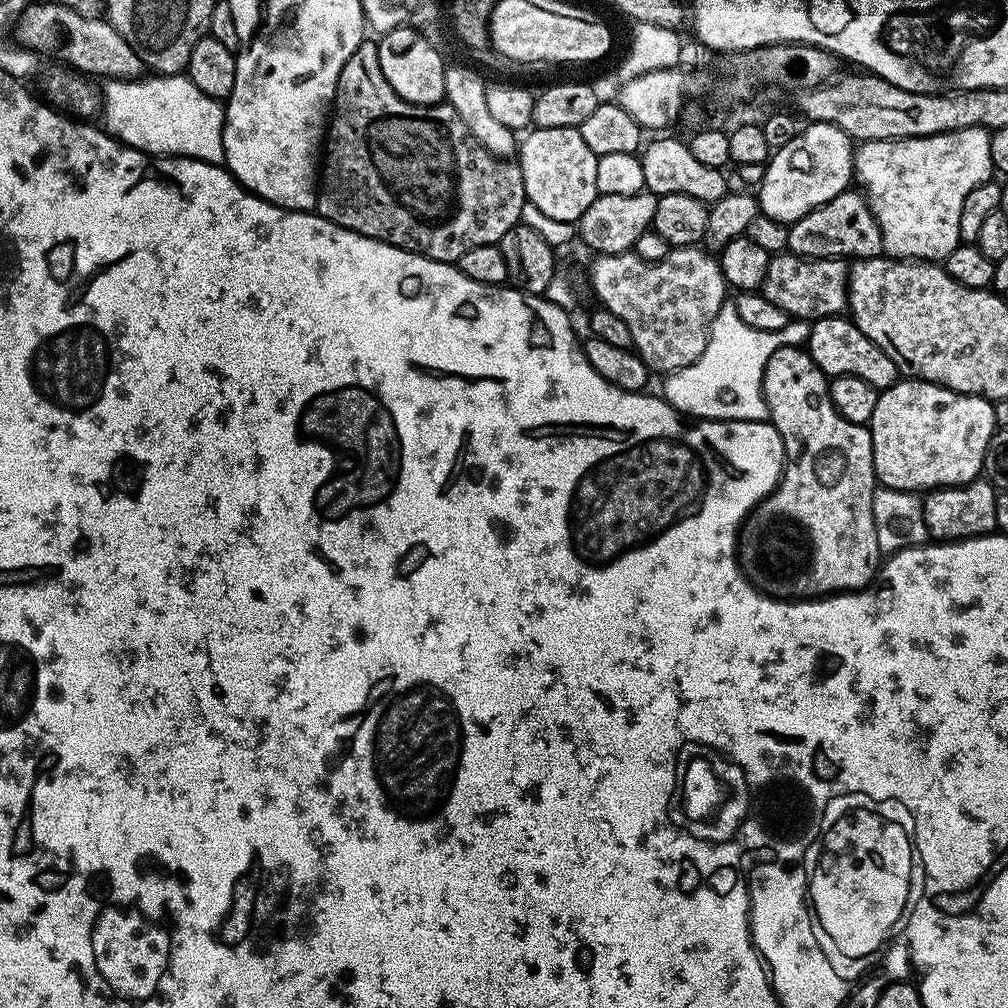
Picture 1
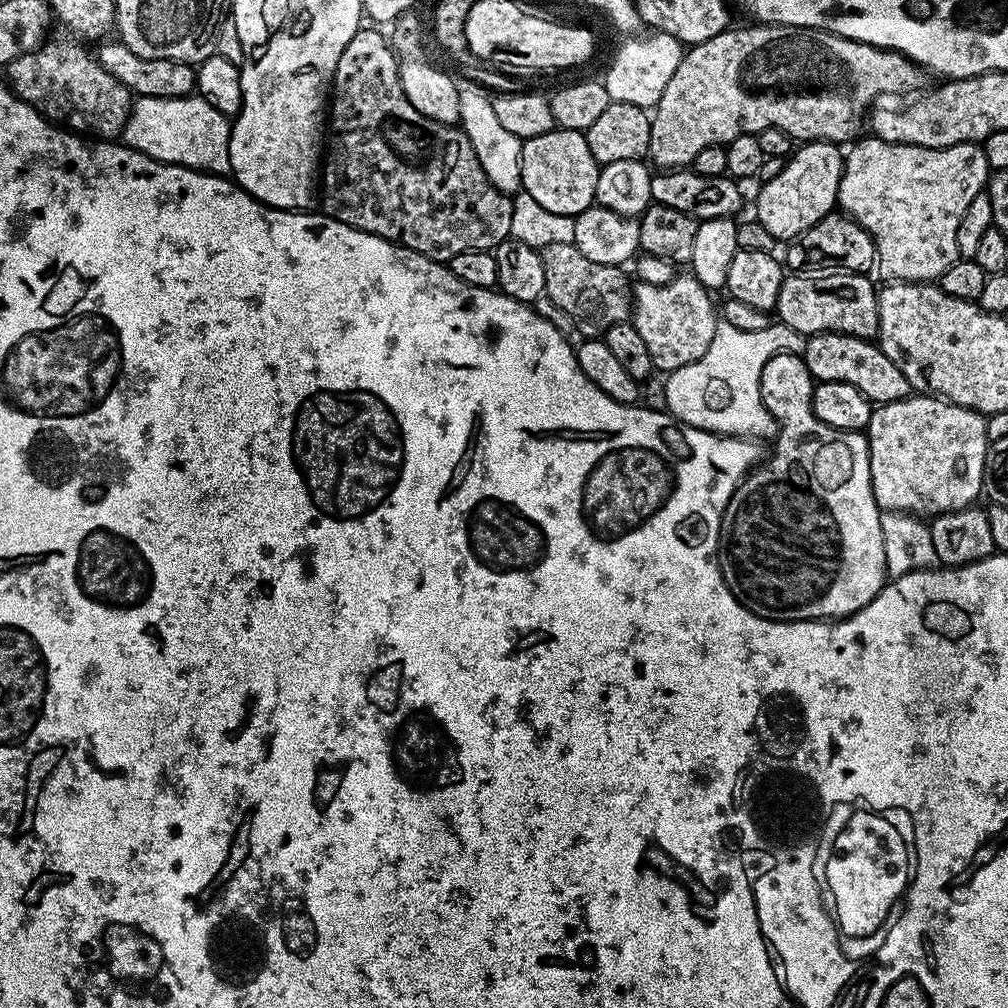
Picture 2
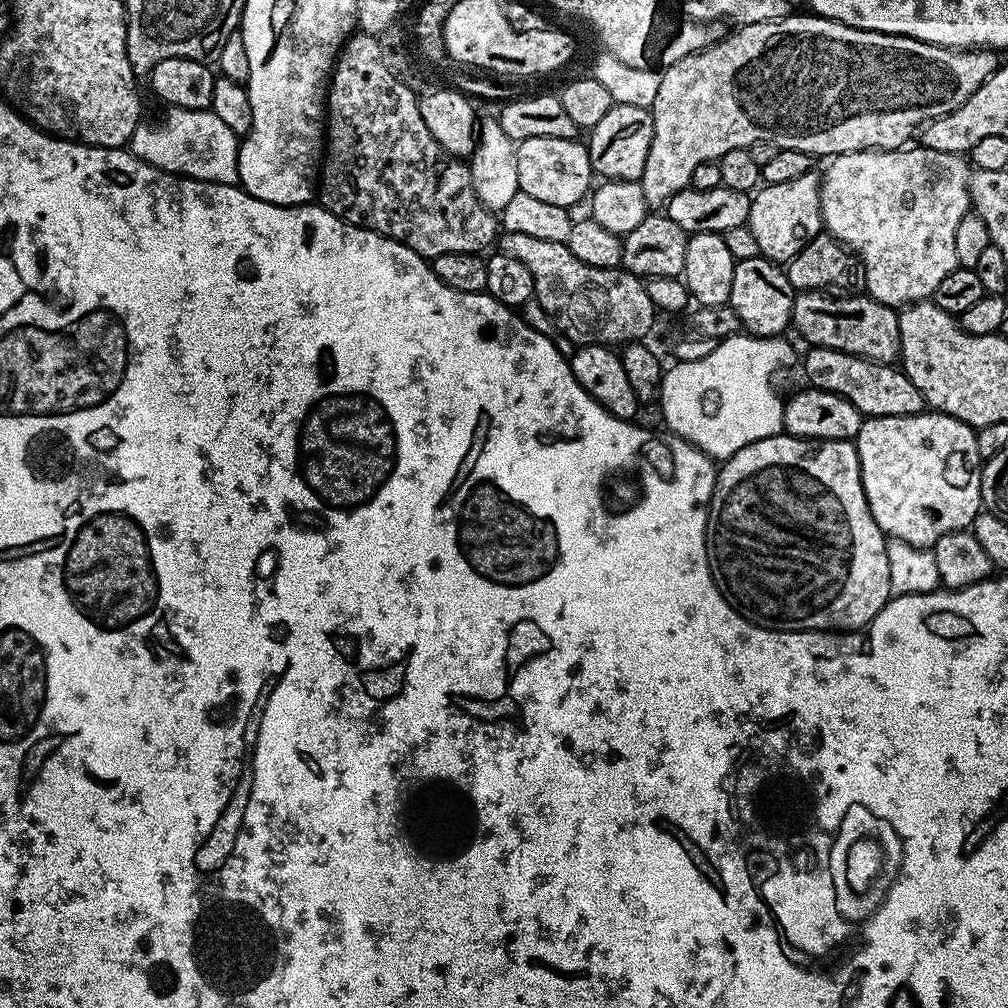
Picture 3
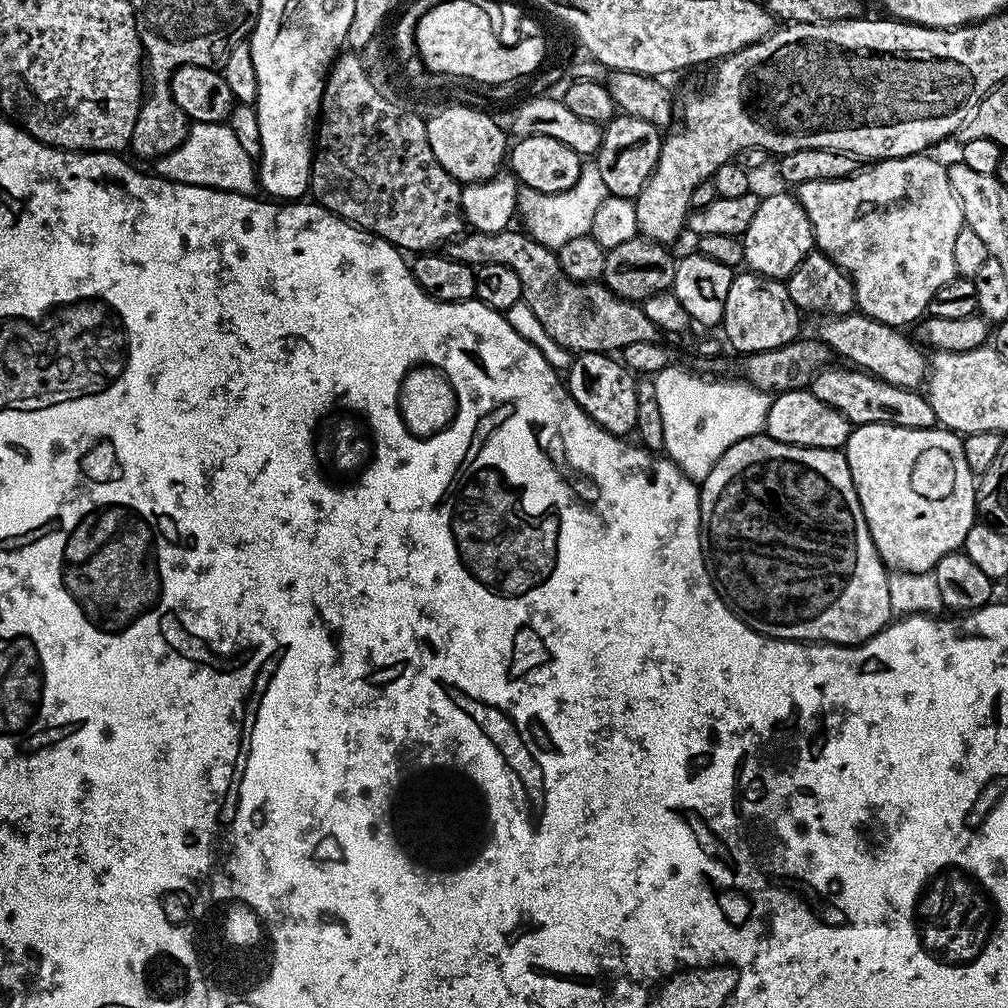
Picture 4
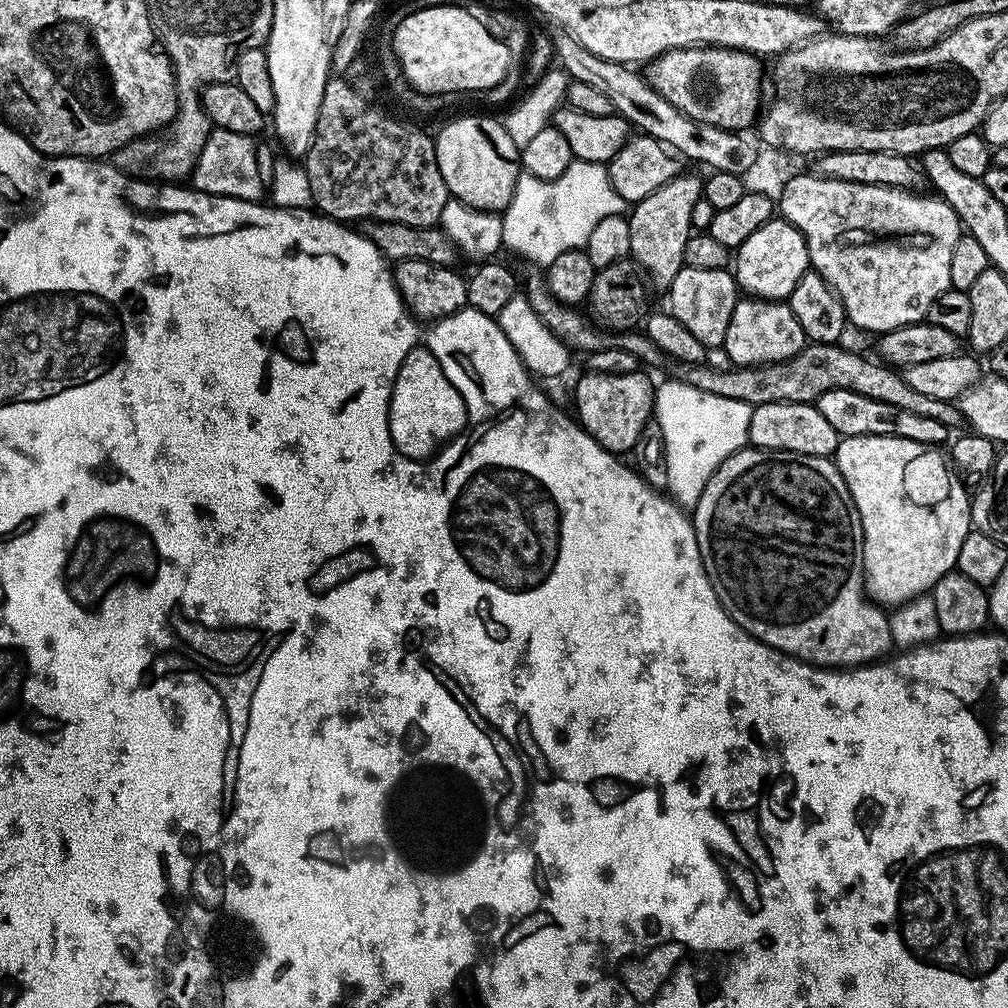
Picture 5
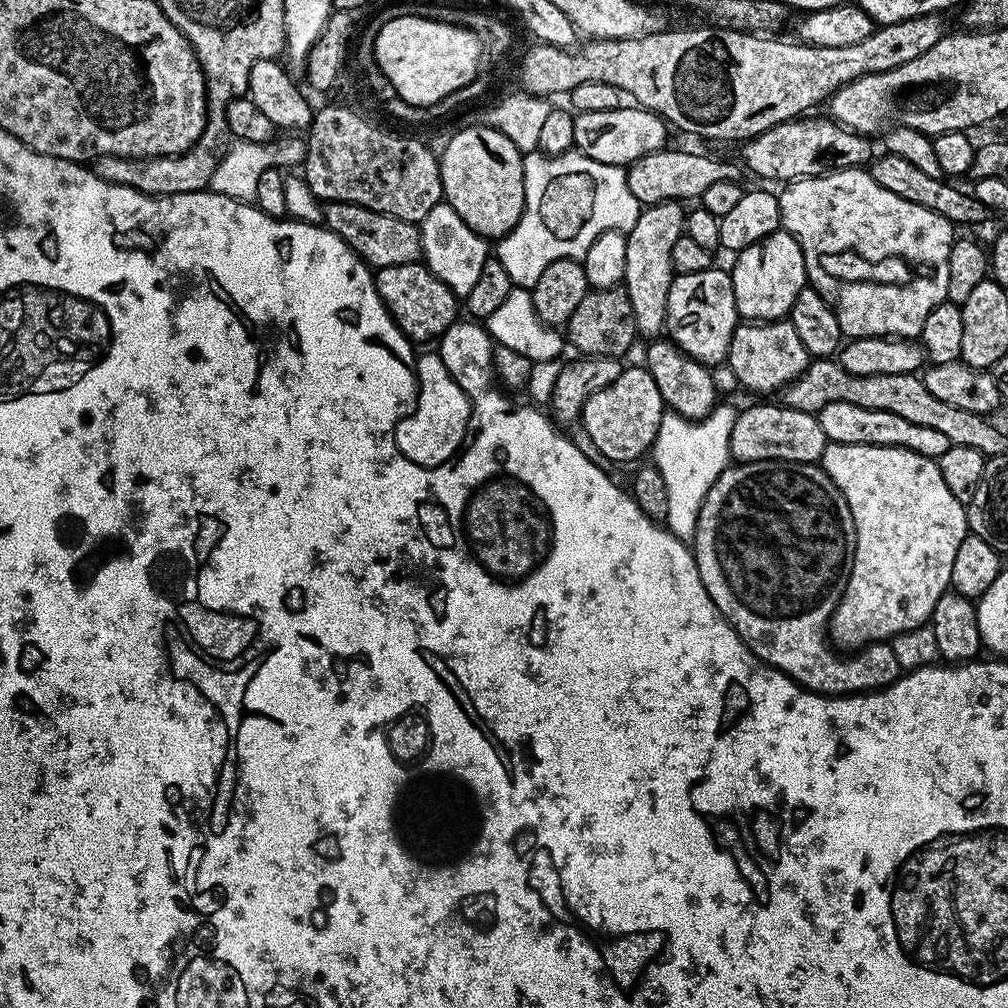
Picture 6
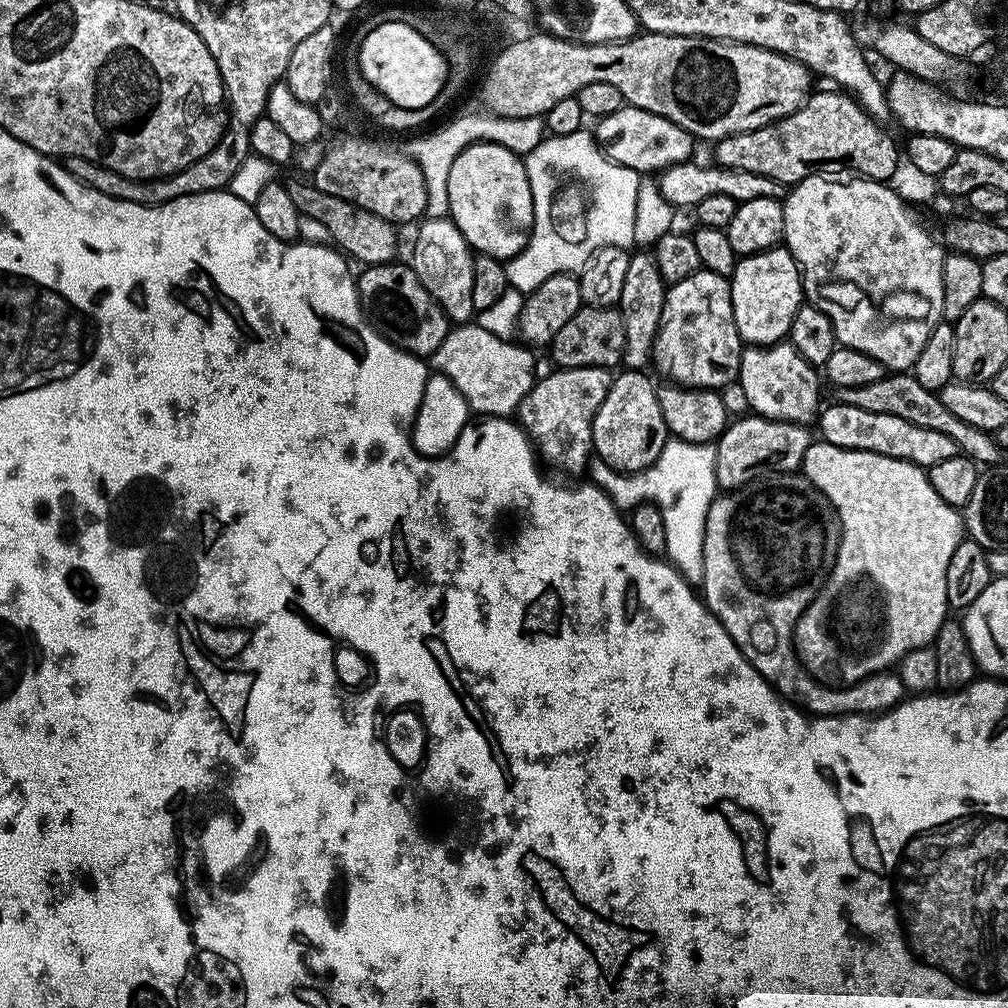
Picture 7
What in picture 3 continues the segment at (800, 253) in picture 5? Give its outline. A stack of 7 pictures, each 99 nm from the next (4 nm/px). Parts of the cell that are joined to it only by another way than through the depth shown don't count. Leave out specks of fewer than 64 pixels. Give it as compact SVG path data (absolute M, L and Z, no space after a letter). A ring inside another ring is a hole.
M811 171L792 181L765 183L752 196L747 225L758 242L761 256L777 262L790 261L808 240L821 235L824 219L820 213L820 182L821 177Z

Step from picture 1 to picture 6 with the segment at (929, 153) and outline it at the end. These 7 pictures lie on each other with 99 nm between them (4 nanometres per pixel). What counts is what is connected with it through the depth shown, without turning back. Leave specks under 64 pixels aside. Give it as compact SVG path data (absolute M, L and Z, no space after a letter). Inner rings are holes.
M857 166L826 176L805 176L787 185L780 197L780 223L798 242L806 266L808 284L836 309L838 326L845 337L919 337L926 314L948 299L950 250L954 224L942 214L915 205L872 180L868 170Z

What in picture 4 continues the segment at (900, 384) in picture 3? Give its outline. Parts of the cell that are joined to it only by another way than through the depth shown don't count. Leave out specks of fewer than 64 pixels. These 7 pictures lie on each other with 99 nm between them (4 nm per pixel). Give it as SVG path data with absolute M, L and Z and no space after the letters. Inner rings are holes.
M852 366L836 367L823 368L812 379L810 390L814 398L826 402L826 406L834 406L834 410L838 410L838 414L845 416L852 425L889 424L906 426L906 430L926 430L937 427L934 406L930 406L927 395L902 386L890 386L890 382L880 380L877 376Z

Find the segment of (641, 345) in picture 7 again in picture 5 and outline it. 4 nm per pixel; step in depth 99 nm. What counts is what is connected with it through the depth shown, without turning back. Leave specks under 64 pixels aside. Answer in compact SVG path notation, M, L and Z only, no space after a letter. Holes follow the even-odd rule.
M681 174L670 182L666 182L666 186L658 186L658 190L654 190L654 194L642 198L631 209L632 216L630 212L627 217L628 225L630 226L630 256L643 268L644 275L650 281L653 289L667 290L674 282L674 278L678 278L680 271L685 268L686 242L694 234L692 227L694 202L702 199L703 190L704 180L701 177Z

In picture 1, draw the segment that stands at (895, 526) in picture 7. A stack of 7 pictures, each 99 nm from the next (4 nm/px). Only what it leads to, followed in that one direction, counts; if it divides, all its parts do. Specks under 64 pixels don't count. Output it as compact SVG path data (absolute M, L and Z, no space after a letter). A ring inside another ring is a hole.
M901 378L894 386L883 389L877 395L874 406L870 431L877 481L885 488L917 494L923 494L933 488L969 484L983 473L988 443L997 427L994 403L985 396L955 392L925 380Z

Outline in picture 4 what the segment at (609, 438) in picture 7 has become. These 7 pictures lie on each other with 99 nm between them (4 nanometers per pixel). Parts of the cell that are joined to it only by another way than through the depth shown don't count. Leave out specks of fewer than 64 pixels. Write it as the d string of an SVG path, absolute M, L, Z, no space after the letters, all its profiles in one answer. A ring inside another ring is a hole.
M581 352L566 370L568 393L580 409L610 434L624 438L635 433L638 418L637 377L615 355L607 352Z

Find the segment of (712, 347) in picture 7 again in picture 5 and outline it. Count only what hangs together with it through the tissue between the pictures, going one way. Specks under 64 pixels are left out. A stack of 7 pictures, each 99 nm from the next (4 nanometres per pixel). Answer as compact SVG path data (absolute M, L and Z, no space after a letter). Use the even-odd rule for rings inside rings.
M685 266L667 288L667 307L672 316L704 344L705 349L723 345L726 338L726 326L730 326L730 318L734 314L734 306L738 299L735 275L728 268L722 270L694 270Z

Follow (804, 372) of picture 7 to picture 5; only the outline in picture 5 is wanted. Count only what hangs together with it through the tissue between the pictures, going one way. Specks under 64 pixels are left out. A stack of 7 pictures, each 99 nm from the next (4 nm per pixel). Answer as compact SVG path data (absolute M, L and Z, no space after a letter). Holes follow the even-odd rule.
M737 299L730 326L726 326L723 346L738 368L754 368L758 364L773 364L797 356L809 343L808 335L802 330L794 310L787 302L778 300Z

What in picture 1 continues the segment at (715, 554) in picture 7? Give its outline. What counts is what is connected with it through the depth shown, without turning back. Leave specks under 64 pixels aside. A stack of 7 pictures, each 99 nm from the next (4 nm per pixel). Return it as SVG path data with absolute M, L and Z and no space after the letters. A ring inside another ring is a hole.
M785 346L782 348L776 348L774 350L774 354L770 354L770 358L766 362L766 370L764 371L764 401L768 404L768 415L770 417L771 423L779 427L780 434L784 437L784 454L786 457L786 463L784 466L784 473L781 474L780 481L777 482L774 491L771 492L769 496L764 497L764 499L761 500L760 503L757 504L756 507L748 513L747 520L741 524L740 534L738 537L738 559L741 568L744 570L744 575L747 576L748 579L751 580L752 583L755 584L761 592L770 596L775 596L777 598L816 598L821 594L835 594L837 592L855 592L857 590L863 590L869 587L869 585L871 585L873 581L877 579L878 569L882 564L882 553L880 551L880 547L878 546L878 534L876 533L876 527L874 526L874 514L872 513L872 495L875 494L878 487L876 471L874 470L874 458L872 457L872 434L871 431L865 427L865 425L850 422L846 418L842 418L842 414L838 414L838 410L835 408L835 406L832 405L832 399L828 393L829 383L829 377L825 376L823 370L821 370L821 368L816 365L811 354L809 354L807 350L800 346Z

